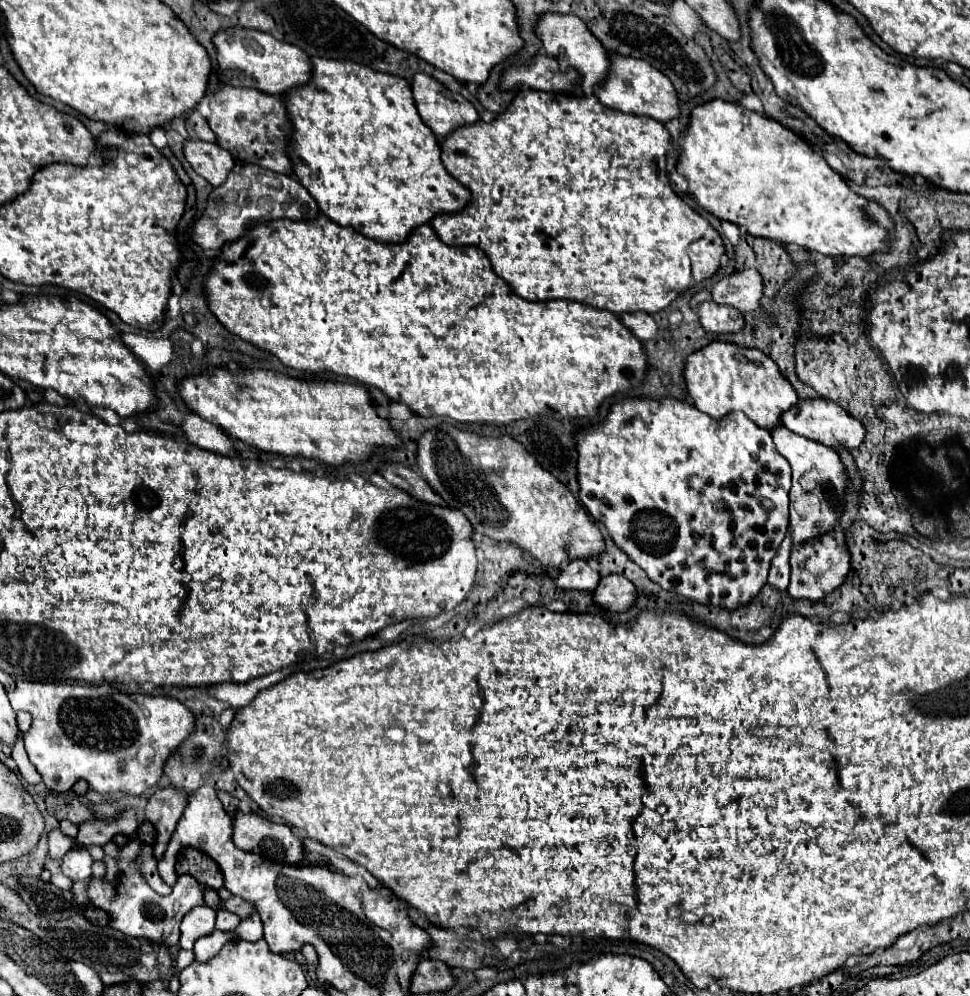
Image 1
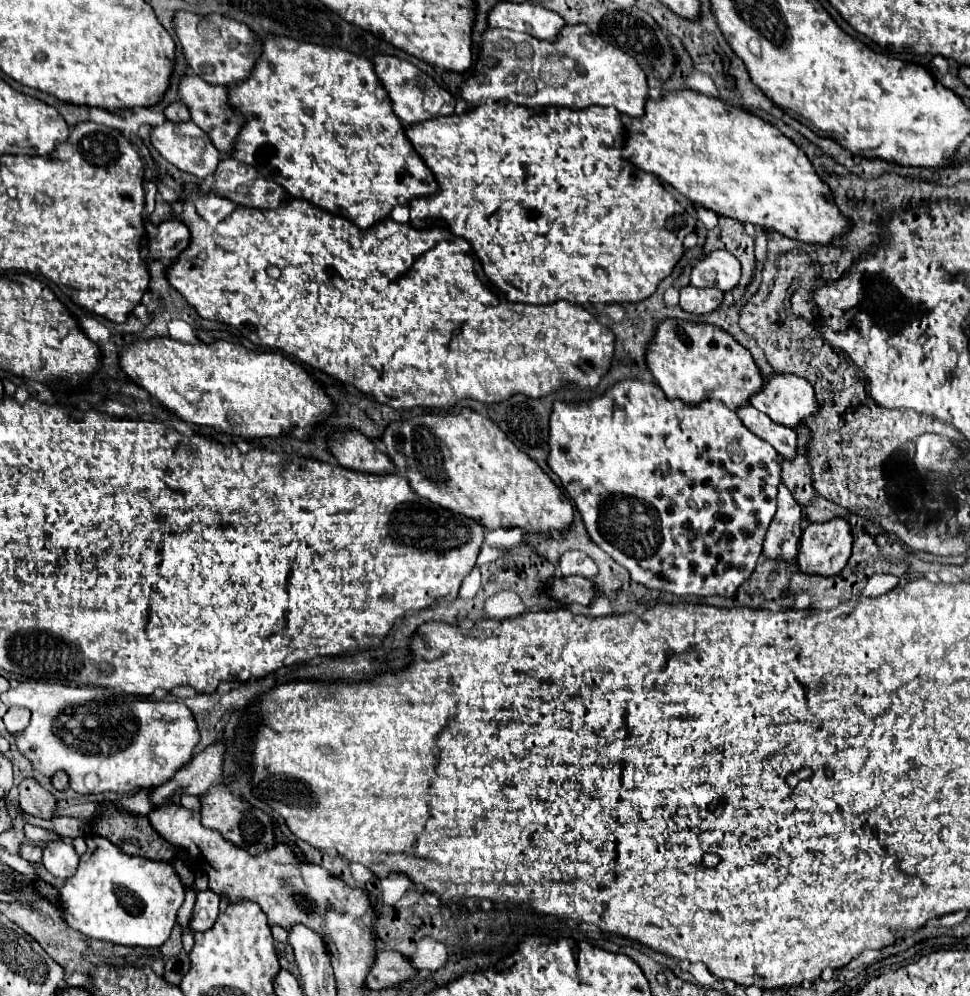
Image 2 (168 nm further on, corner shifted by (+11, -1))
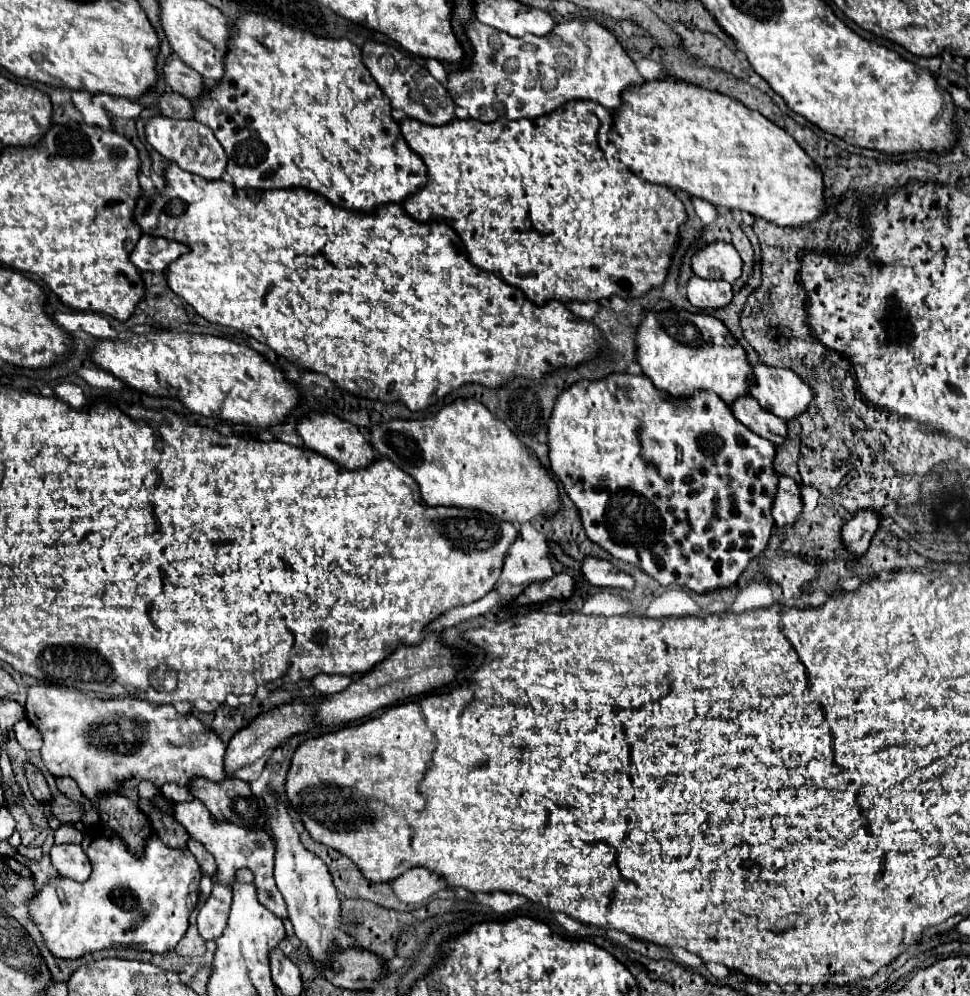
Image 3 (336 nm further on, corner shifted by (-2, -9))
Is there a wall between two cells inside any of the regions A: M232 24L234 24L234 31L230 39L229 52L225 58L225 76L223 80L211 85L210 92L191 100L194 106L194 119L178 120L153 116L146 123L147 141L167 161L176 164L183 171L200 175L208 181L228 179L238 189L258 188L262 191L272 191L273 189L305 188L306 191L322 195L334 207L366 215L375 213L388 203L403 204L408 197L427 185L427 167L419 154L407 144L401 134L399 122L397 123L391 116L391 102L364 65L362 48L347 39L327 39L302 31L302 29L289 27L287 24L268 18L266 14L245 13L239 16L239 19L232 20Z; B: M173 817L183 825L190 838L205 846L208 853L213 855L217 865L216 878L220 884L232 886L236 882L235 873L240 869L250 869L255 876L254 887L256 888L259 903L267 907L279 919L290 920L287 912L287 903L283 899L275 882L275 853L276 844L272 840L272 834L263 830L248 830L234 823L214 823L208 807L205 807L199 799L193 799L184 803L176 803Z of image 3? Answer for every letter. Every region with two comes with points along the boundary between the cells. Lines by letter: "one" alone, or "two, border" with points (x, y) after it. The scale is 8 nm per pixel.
A: two, border (193, 119), (206, 124), (224, 150), (227, 158), (225, 177)
B: one

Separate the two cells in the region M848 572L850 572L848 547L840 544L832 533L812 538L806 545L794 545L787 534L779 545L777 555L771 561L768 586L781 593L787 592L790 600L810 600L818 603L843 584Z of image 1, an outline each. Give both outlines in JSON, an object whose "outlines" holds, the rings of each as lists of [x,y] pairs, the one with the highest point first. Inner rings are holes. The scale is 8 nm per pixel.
{"outlines":[[[[832,533],[821,534],[806,545],[794,545],[790,550],[790,581],[787,594],[790,600],[810,600],[818,603],[837,590],[850,572],[850,552]]],[[[790,535],[779,545],[777,555],[771,561],[771,569],[768,574],[768,586],[778,592],[786,592],[790,581],[790,550],[794,546]]]]}

